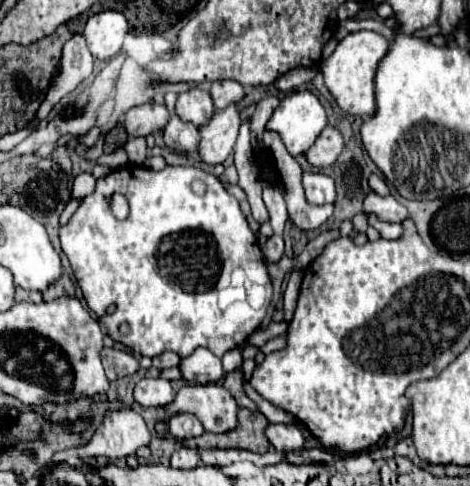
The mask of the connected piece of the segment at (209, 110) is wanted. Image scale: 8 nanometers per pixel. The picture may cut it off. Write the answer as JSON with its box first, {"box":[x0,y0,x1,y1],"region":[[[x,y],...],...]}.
{"box":[175,86,215,126],"region":[[[191,86],[189,90],[185,90],[177,96],[175,112],[183,122],[201,126],[201,124],[205,124],[205,120],[209,120],[209,116],[215,112],[215,108],[213,108],[213,100],[211,100],[209,92],[205,92],[199,86]]]}

